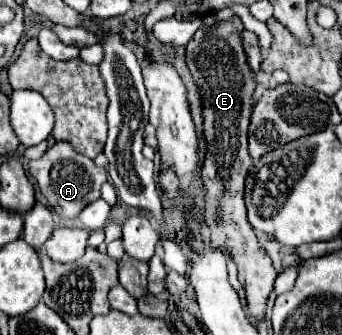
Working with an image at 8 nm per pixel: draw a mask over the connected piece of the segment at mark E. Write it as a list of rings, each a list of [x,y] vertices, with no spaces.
[[[238,16],[214,26],[196,30],[186,44],[186,64],[200,90],[202,116],[204,116],[204,140],[206,154],[200,170],[204,182],[204,224],[210,234],[210,248],[228,254],[236,268],[238,280],[244,284],[248,310],[254,318],[262,318],[266,312],[266,300],[272,292],[276,270],[264,246],[258,242],[252,226],[246,218],[244,206],[244,180],[252,166],[248,154],[248,124],[252,116],[252,94],[256,90],[256,74],[248,66],[244,46],[240,42],[244,24]]]

